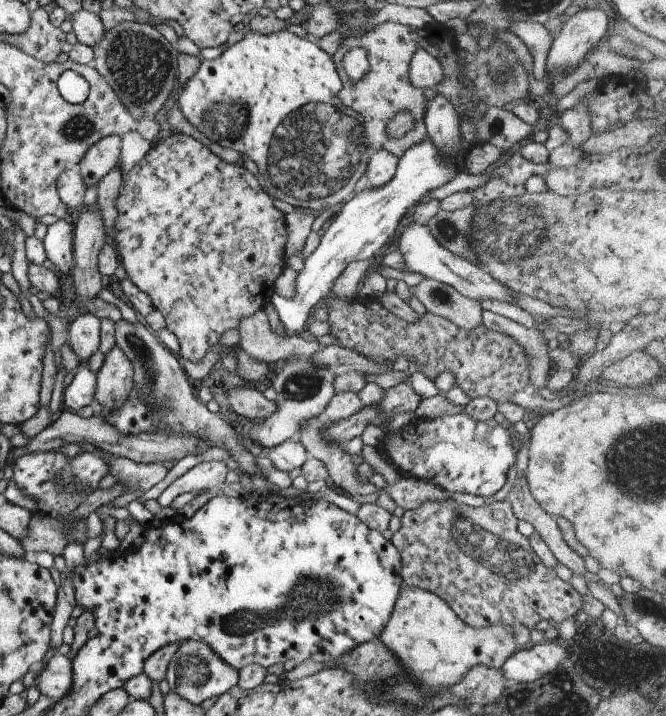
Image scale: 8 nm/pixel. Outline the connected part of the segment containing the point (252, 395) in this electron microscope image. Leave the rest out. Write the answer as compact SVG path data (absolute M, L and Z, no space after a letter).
M229 388L226 392L229 408L245 418L269 418L275 412L275 402L254 388Z

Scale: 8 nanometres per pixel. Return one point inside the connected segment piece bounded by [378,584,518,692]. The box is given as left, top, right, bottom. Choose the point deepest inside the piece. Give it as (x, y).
(434, 646)

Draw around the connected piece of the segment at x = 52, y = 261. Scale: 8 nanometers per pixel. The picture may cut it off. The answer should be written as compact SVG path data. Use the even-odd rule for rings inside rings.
M57 219L53 224L47 225L47 232L42 238L46 264L60 276L66 276L71 266L72 233L71 224L65 220Z

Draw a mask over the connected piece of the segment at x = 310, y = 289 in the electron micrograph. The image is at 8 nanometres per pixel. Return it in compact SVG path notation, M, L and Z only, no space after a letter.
M425 136L423 142L409 146L398 158L395 174L387 184L379 188L363 188L351 200L339 206L333 221L319 238L317 248L302 260L303 268L298 271L295 280L295 294L291 298L281 298L274 292L268 300L277 313L283 332L289 335L304 334L312 309L325 301L333 280L349 262L375 256L375 252L400 228L398 223L409 209L430 191L451 181L457 174L453 160L443 160L431 140Z

